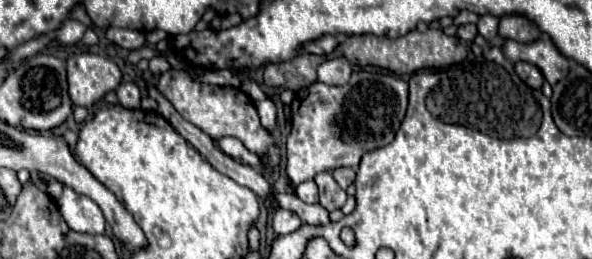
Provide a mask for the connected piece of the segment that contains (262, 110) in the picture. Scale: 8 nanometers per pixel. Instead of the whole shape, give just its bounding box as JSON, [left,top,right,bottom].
[255,99,277,133]

